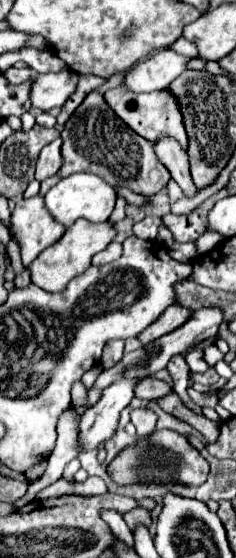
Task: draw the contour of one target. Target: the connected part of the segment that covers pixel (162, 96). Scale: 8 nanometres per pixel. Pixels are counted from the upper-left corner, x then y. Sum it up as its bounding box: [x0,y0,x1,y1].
[104,88,188,148]

